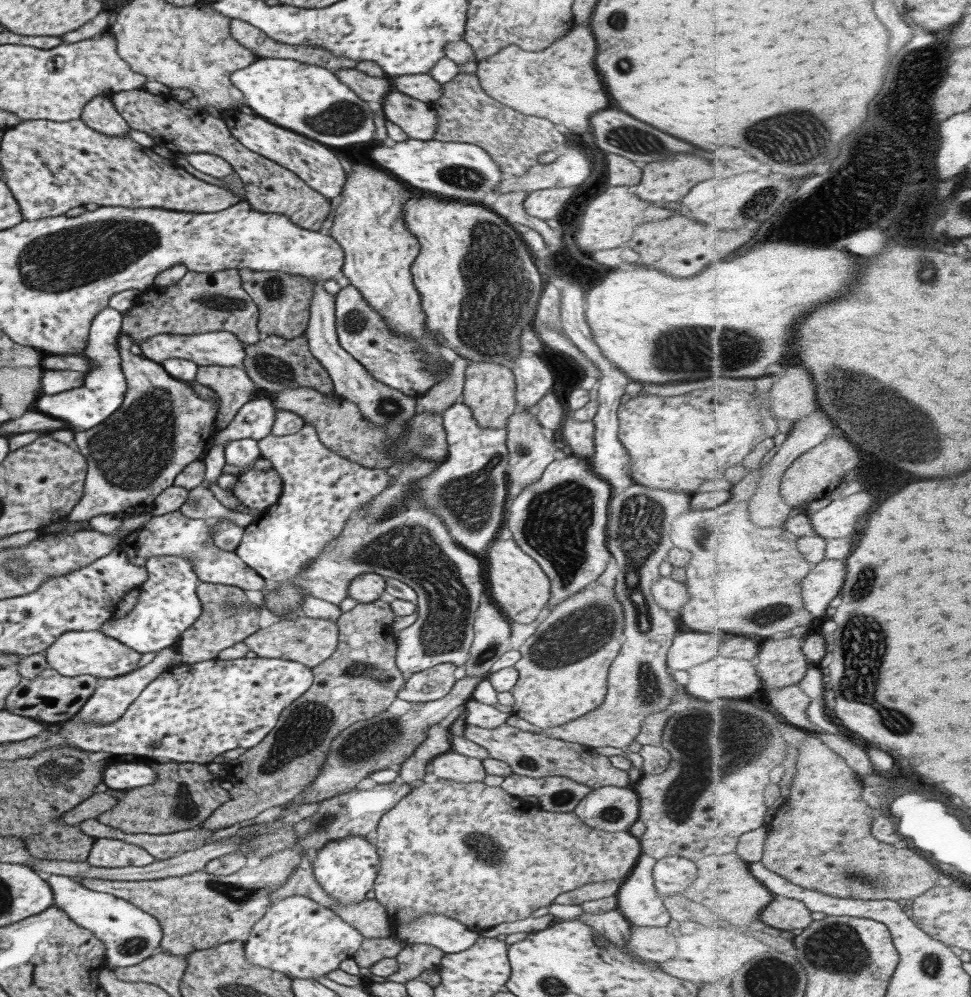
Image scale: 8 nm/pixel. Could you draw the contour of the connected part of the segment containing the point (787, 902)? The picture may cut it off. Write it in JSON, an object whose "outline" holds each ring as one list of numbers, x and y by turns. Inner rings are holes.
{"outline":[[776,897,760,918,764,923,781,930,807,929,815,921,809,906,798,899]]}

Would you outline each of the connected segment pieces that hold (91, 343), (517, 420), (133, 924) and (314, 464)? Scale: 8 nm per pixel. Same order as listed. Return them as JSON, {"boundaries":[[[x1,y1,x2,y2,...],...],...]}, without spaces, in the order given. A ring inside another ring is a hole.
{"boundaries":[[[130,289,117,292,109,298,109,306,101,310,92,321,88,343,82,353,83,357,93,362,91,370,86,372,83,385,60,394,40,394,35,400,40,413,63,420,74,431,83,431,98,426,120,408,127,391,127,382,120,367,118,352,118,339,122,334,121,313,133,308,141,294,139,290]],[[518,408,508,420,507,449,509,450,509,463,507,468,508,485,518,483,522,489,532,482,536,482,544,472,544,469,560,455,551,437,538,422,535,409]],[[51,874,45,880,53,890,55,904,59,906,77,925,91,930,106,947,106,967,111,970,134,966,161,952,163,930,157,918,140,910,131,902,116,895,101,893,82,886,75,877]],[[305,424,296,434,268,435,258,441,260,454,267,458,283,478,283,491,274,505,270,505,256,517,243,532,236,554,246,566,252,568,267,583,286,583,298,577,310,560,324,553,325,546,341,535,353,512,371,504,375,496,383,493,393,482,391,471,360,466,330,450,311,424]]]}

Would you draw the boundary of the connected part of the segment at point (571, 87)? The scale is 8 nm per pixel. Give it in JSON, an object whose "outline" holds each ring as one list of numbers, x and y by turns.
{"outline":[[589,22,575,25,553,44,540,52,508,45,483,61,472,60,459,66,459,73,476,74,488,96,518,113,562,124,578,134,586,132,591,128,590,118,611,106,600,76,596,74,598,70,594,68,596,40]]}

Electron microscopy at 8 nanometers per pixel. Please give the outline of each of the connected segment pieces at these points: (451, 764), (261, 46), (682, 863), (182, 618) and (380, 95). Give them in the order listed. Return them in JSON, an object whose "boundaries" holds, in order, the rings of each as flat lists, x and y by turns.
{"boundaries":[[[452,750,433,758,429,770,436,778,456,782,480,782,487,775,483,761]],[[231,19,230,30,232,36,259,58,296,59,300,62,311,63,312,58,292,58,292,44,282,44,266,36,256,26,238,19]],[[673,855,655,862,653,879,657,893,662,898,669,894,682,894,682,888,697,880,698,868,695,861]],[[182,556,150,557,141,563,149,572,149,580,140,587,136,606,122,619,109,619,100,632,123,642,140,654,158,652,173,646,180,634,184,634,201,616,201,603,197,596,200,583,192,562]],[[340,68,334,71,340,82,348,86,365,102,384,103,386,95,393,91,390,77,372,77,356,68]]]}

